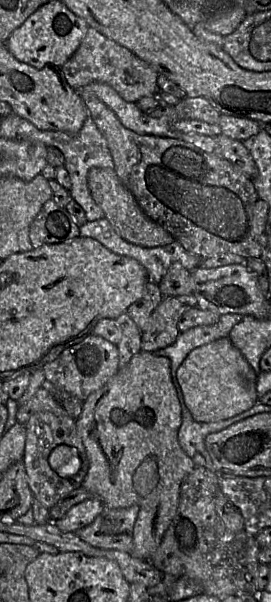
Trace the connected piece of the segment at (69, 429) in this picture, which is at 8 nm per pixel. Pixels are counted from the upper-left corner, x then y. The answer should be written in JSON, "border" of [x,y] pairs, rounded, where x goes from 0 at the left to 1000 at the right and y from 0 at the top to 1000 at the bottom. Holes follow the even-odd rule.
{"border":[[[188,684],[122,688],[92,704],[92,741],[85,767],[100,787],[103,806],[125,829],[140,831],[173,846],[199,841],[225,827],[299,807],[325,782],[328,767],[314,743],[280,713],[273,696],[251,691],[207,689]],[[214,739],[251,739],[280,744],[299,762],[295,781],[258,794],[221,792],[181,772],[177,759]]]}

